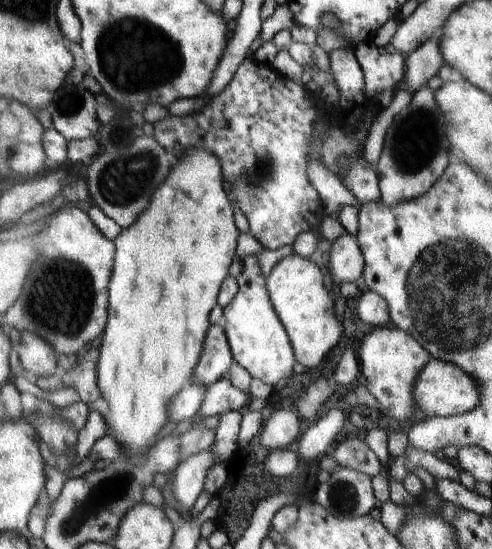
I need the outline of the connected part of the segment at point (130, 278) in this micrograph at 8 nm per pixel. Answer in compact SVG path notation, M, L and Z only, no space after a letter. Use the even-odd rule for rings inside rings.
M188 148L158 186L140 218L113 241L116 258L110 276L108 324L104 328L98 360L98 388L104 398L108 394L108 426L116 430L120 442L124 442L132 454L140 454L152 442L158 442L154 436L158 430L163 430L168 420L166 404L188 384L192 368L196 368L200 360L211 326L210 313L217 305L222 282L229 276L230 264L237 256L239 231L222 180L220 160L212 152Z

